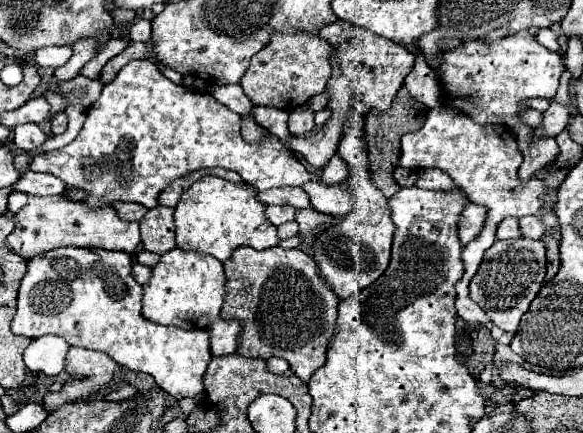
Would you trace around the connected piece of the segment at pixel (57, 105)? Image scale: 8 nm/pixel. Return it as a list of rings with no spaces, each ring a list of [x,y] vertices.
[[[46,91],[46,95],[44,95],[46,99],[48,99],[48,103],[52,105],[52,115],[56,115],[58,111],[62,111],[62,109],[66,109],[66,99],[62,99],[62,95],[58,95],[58,93],[54,93],[54,91]]]

